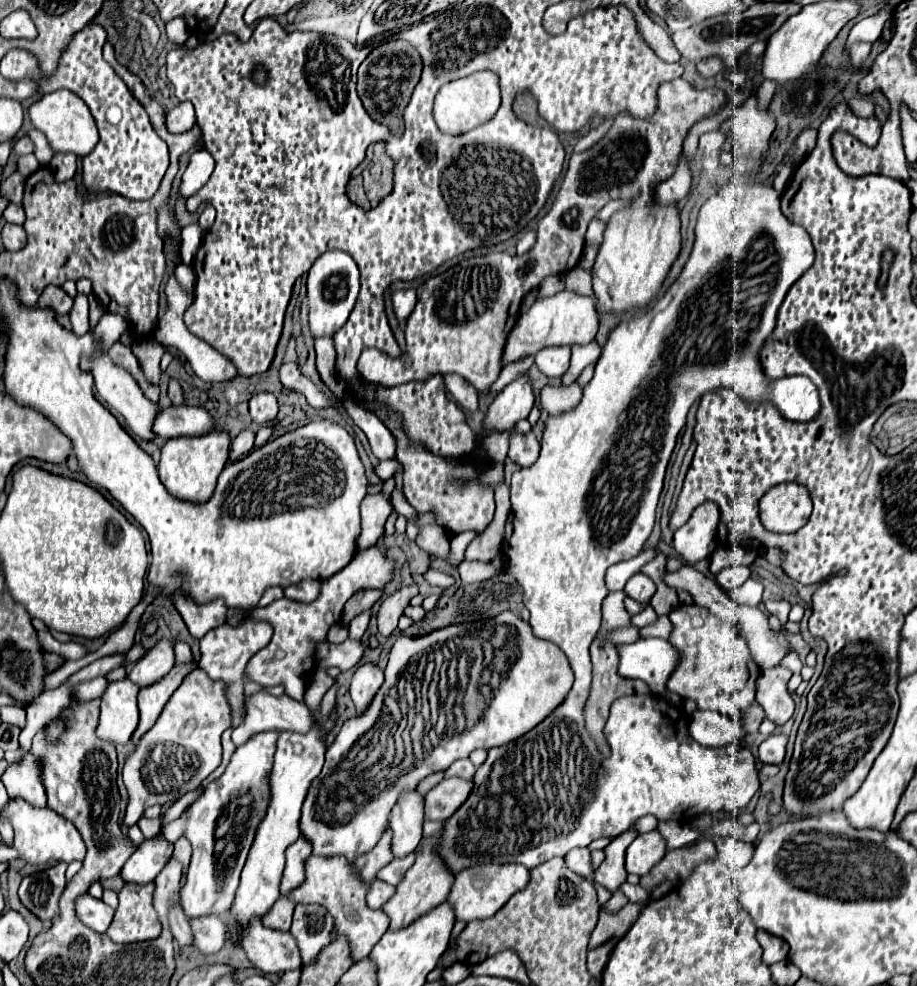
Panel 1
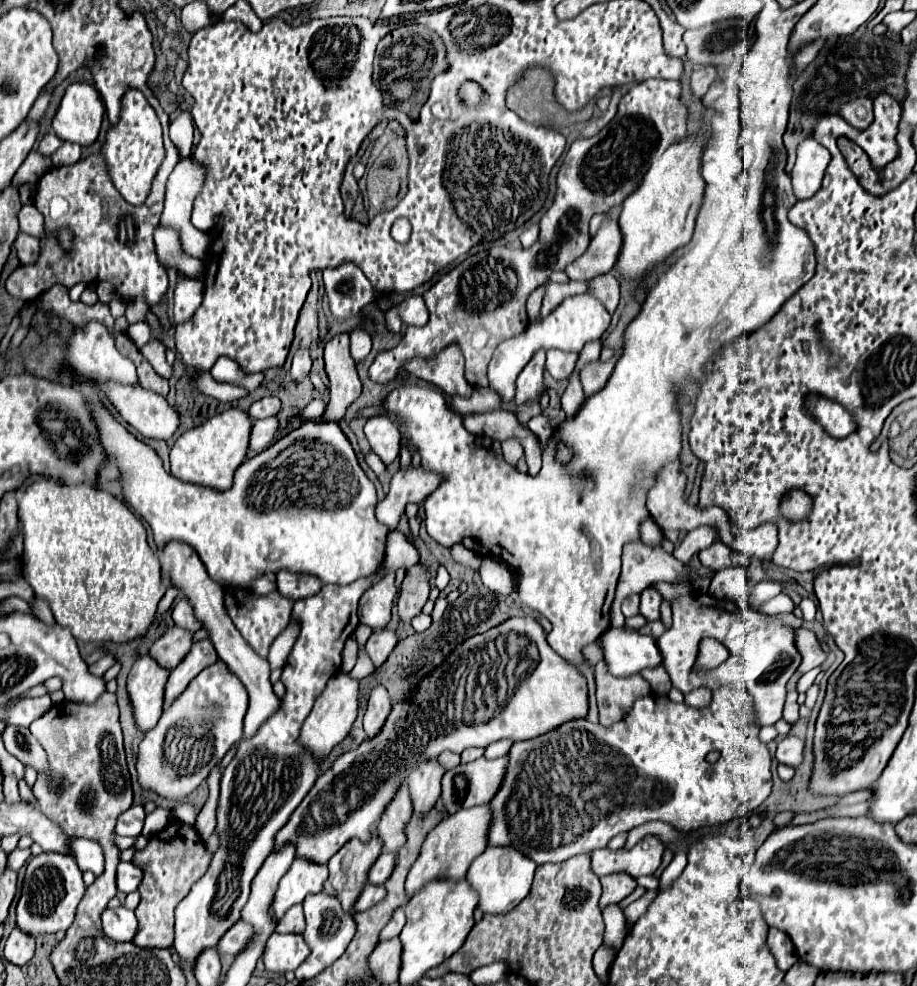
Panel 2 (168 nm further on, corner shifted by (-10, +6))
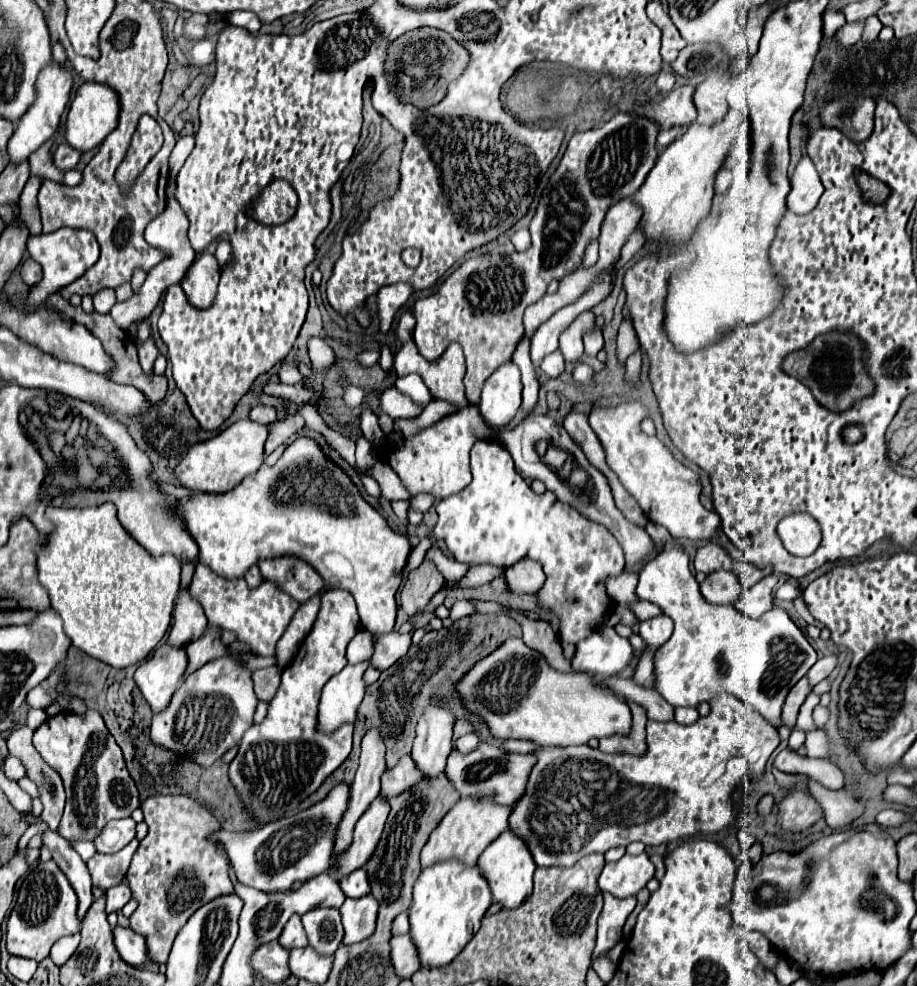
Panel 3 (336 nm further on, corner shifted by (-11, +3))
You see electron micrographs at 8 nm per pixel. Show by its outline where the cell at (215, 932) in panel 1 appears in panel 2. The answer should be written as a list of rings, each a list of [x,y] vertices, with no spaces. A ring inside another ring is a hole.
[[[238,921],[238,925],[234,925],[234,929],[230,929],[230,933],[226,933],[226,937],[222,937],[222,945],[218,945],[218,951],[238,955],[246,949],[246,945],[250,943],[252,937],[254,937],[252,925]]]

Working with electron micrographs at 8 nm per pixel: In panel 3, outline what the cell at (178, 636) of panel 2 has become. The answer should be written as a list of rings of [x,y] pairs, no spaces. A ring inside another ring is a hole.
[[[183,590],[177,598],[173,624],[167,634],[167,644],[181,648],[189,642],[199,640],[199,636],[203,636],[205,630],[207,630],[207,618],[203,614],[203,608],[199,606],[197,600],[189,596],[187,590]]]

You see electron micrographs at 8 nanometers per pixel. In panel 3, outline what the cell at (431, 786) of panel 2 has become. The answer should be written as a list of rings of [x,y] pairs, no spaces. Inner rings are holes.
[[[431,704],[425,708],[417,724],[417,738],[413,742],[411,758],[415,766],[427,776],[439,776],[447,766],[447,756],[451,754],[451,732],[453,714],[441,704]]]

